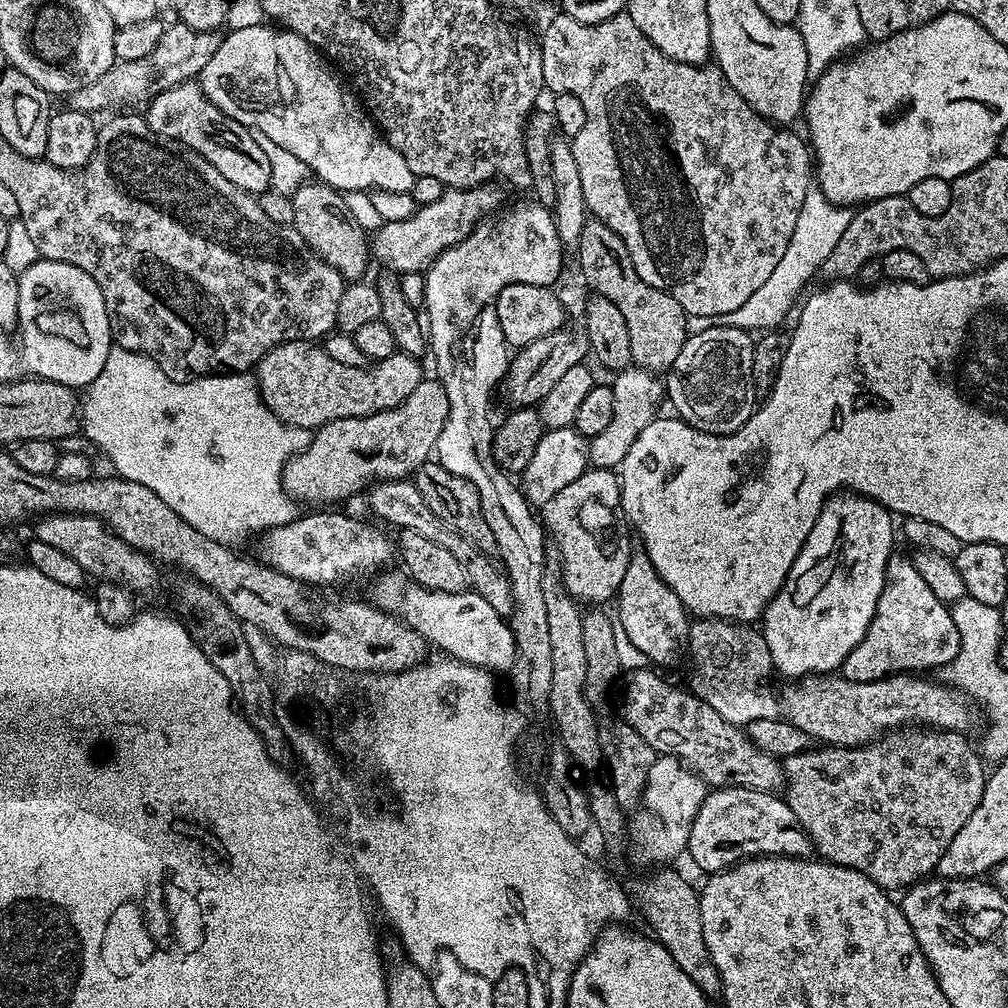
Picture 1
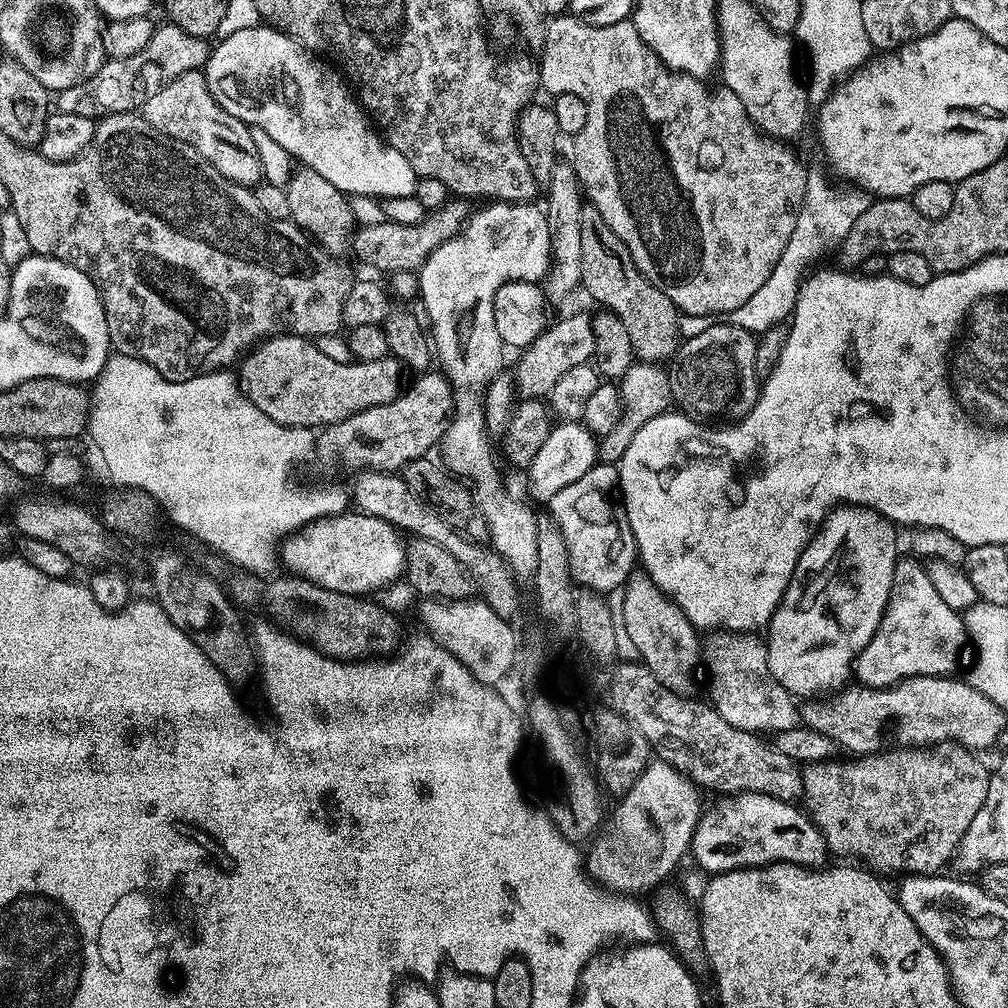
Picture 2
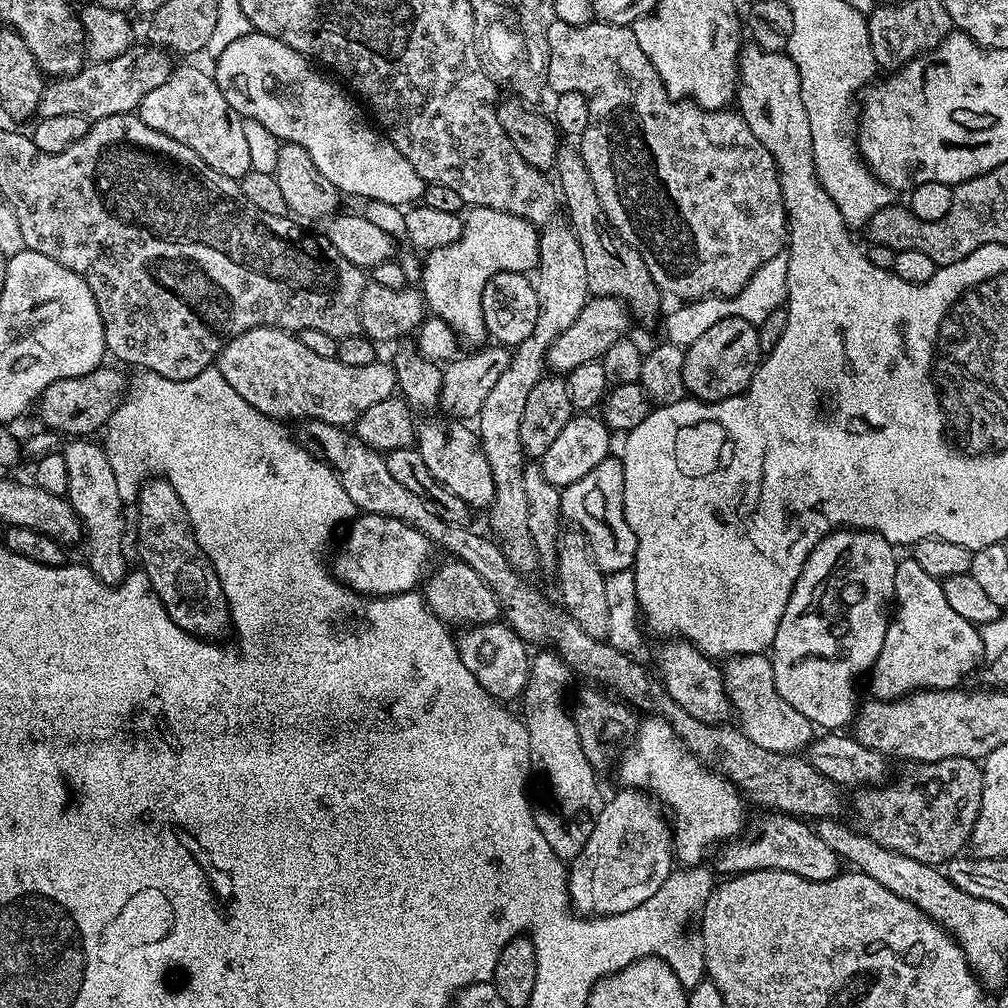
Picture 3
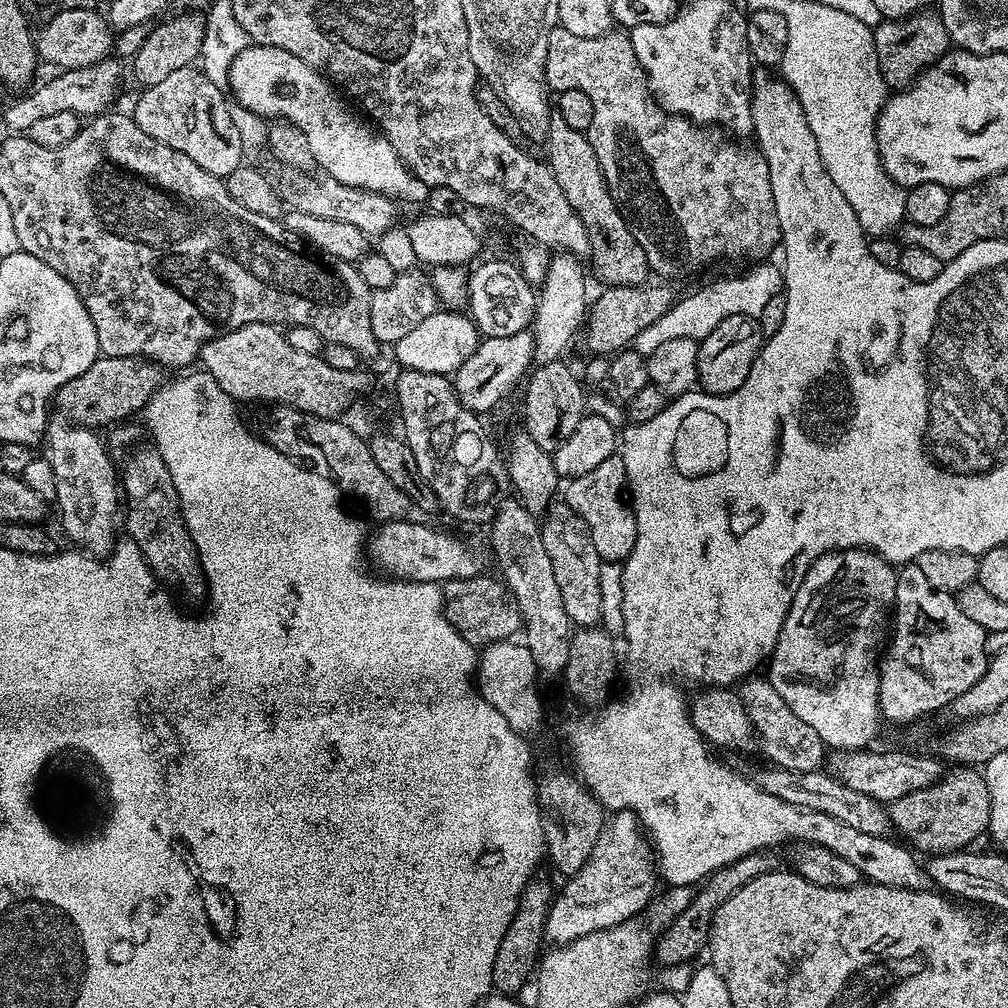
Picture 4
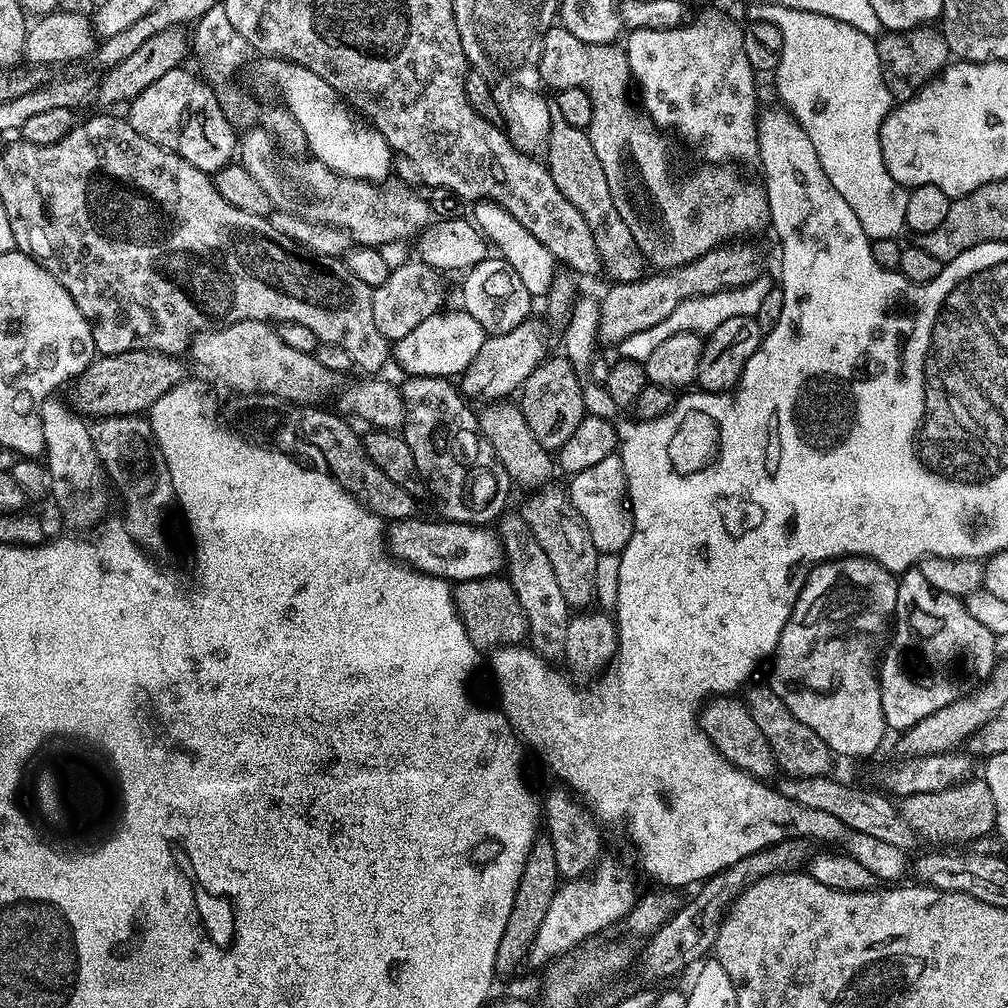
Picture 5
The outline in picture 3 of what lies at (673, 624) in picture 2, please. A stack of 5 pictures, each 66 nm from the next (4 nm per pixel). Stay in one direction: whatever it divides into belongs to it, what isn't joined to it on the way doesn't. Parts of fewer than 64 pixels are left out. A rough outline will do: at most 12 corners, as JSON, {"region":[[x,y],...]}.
{"region":[[672,638],[656,656],[664,691],[698,722],[734,711],[715,663]]}

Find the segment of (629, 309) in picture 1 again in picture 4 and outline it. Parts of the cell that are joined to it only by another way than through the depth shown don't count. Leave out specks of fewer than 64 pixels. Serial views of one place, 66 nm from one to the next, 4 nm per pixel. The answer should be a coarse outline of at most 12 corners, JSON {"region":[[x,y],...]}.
{"region":[[546,125],[551,168],[582,218],[601,285],[649,283],[587,135]]}

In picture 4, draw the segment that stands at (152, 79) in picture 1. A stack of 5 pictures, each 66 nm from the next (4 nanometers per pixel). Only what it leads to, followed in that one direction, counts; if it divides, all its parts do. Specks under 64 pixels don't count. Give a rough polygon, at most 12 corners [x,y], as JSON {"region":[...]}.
{"region":[[121,61],[57,71],[4,112],[12,134],[70,110],[109,111]]}

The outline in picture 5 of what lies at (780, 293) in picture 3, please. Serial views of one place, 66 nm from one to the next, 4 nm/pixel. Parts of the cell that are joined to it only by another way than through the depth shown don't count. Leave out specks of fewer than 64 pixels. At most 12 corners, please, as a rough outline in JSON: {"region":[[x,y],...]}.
{"region":[[773,281],[695,296],[662,322],[621,340],[643,362],[679,332],[707,334],[726,318],[756,316]]}

